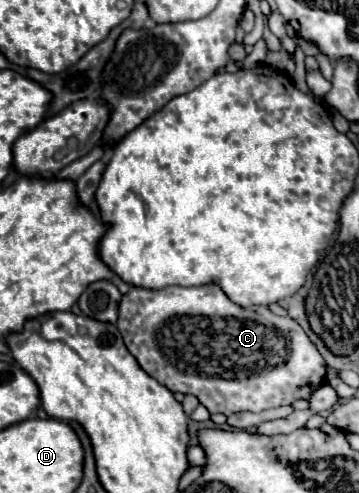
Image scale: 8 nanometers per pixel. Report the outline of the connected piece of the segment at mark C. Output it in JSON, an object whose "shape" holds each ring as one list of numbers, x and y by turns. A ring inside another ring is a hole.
{"shape":[[218,285,164,287,160,291,132,287,120,301,116,327,128,351,150,377,172,393,198,397,210,413,228,417,242,411,258,413,272,407,294,405,298,399,310,401,312,393,326,383,326,361,298,321,274,315,264,305,240,307,232,303]]}

